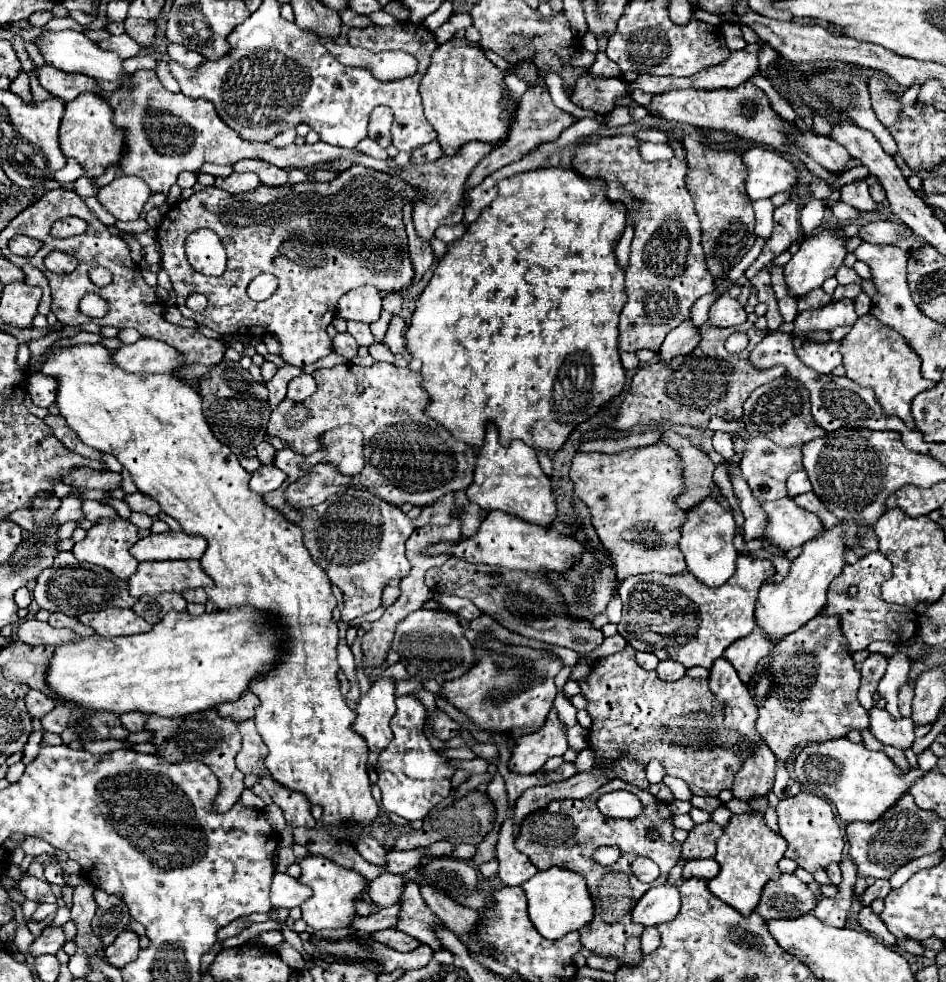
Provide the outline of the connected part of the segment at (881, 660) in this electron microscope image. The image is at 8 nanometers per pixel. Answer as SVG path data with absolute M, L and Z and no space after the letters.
M871 653L869 659L861 663L861 687L859 687L859 701L865 709L871 709L873 703L873 693L877 691L877 683L883 677L887 669L887 657L881 653Z

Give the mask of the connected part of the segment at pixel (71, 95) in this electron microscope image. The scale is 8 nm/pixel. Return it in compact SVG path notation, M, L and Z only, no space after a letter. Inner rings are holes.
M47 63L35 65L33 73L37 75L43 89L65 101L73 101L77 95L87 91L103 95L103 91L97 89L95 79L89 79L85 75L67 75L67 71L59 71L57 67L47 67Z

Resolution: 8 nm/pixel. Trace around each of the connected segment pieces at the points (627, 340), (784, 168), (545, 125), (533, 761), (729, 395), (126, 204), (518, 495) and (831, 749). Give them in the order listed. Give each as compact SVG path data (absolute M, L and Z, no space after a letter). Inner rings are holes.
M617 135L617 137L603 137L595 143L581 145L575 149L573 169L585 177L599 177L607 183L607 195L611 201L623 201L627 209L631 209L629 219L635 227L635 237L631 243L629 265L625 269L625 291L627 303L621 311L619 321L619 351L635 353L639 349L659 351L665 335L675 329L679 323L689 319L691 305L703 297L705 293L713 291L713 277L707 271L703 245L701 245L701 223L693 207L691 193L685 187L687 175L687 161L673 157L665 161L647 163L639 155L639 141L633 135Z
M763 145L751 147L743 153L743 163L749 169L747 195L753 201L767 199L775 193L791 191L797 187L797 167L777 151L771 151Z
M533 87L533 89L527 89L527 93L523 95L517 111L515 111L515 117L513 117L513 123L511 123L511 129L509 129L509 135L507 135L507 141L499 147L495 147L469 175L467 179L467 189L469 187L475 187L479 185L487 175L491 175L493 171L501 169L503 165L507 163L513 163L513 161L519 161L521 157L525 157L529 151L533 151L537 145L545 143L545 141L555 141L563 129L571 127L577 119L565 111L561 111L559 107L553 105L549 93L545 93L545 89L541 87Z
M549 711L543 729L519 739L515 751L511 753L509 769L521 775L535 773L545 765L549 757L565 755L567 749L569 745L565 725L559 721L557 711Z
M703 323L701 341L699 341L699 347L695 347L695 351L675 357L669 365L653 363L653 365L641 367L635 373L619 411L615 415L609 415L609 425L613 429L631 429L635 425L659 427L659 423L665 421L669 425L689 425L693 429L705 431L713 415L725 421L741 419L743 403L751 395L751 391L785 373L783 367L757 371L747 363L747 355L765 335L767 331L755 329L753 323L741 323L735 329L733 327L721 329L721 327L711 327L709 323ZM733 331L743 331L749 337L749 347L739 355L733 355L725 349L725 341Z
M119 175L109 185L101 187L97 193L97 199L101 205L121 221L133 221L139 219L145 201L151 197L151 189L143 179Z
M493 423L487 425L485 441L477 451L475 477L471 487L467 487L467 497L485 511L499 509L529 523L549 525L555 519L551 481L543 473L535 451L523 441L513 441L509 447L503 447L497 439L497 427Z
M847 737L843 739L831 739L827 743L809 743L801 749L801 753L795 757L795 765L793 765L793 777L799 781L801 791L807 793L819 793L825 795L835 807L837 807L837 815L845 821L845 823L853 823L853 821L875 821L883 815L883 811L887 811L907 789L911 779L901 779L895 771L893 761L881 751L869 751L863 743L851 743Z

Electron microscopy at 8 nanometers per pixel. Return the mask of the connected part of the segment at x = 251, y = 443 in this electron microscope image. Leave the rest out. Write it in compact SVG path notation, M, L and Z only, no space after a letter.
M221 361L219 365L211 367L209 373L199 379L199 395L213 435L223 445L231 447L237 457L263 441L271 413L267 405L267 389L259 385L237 361Z

